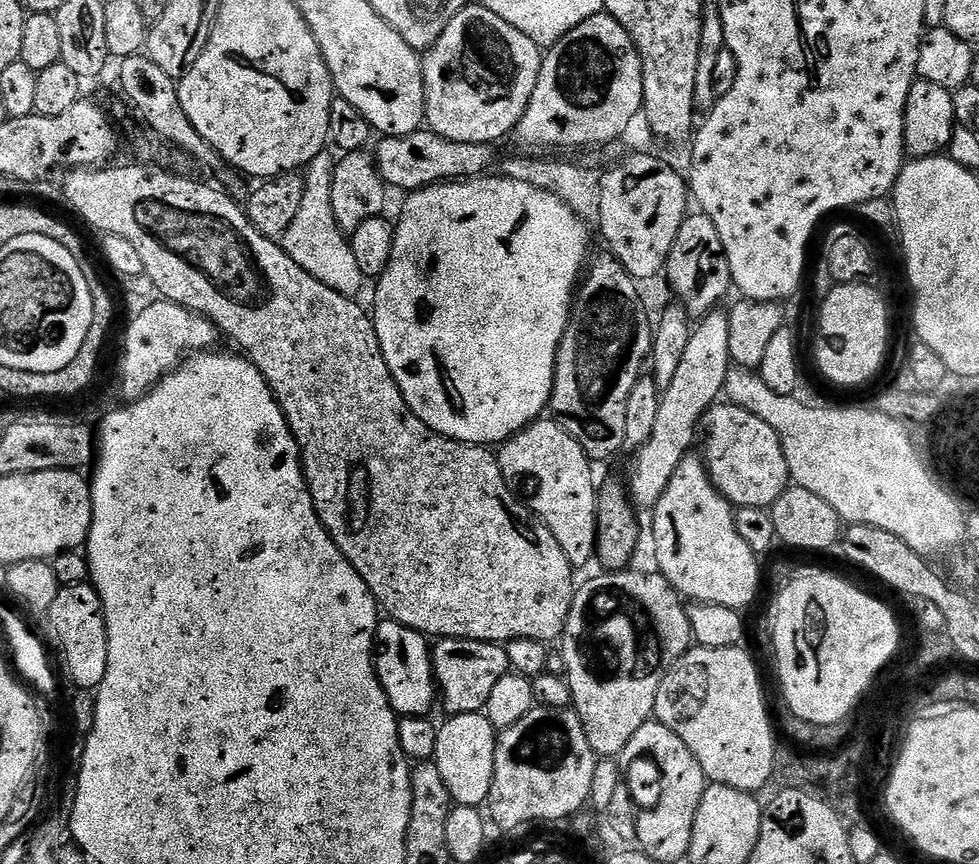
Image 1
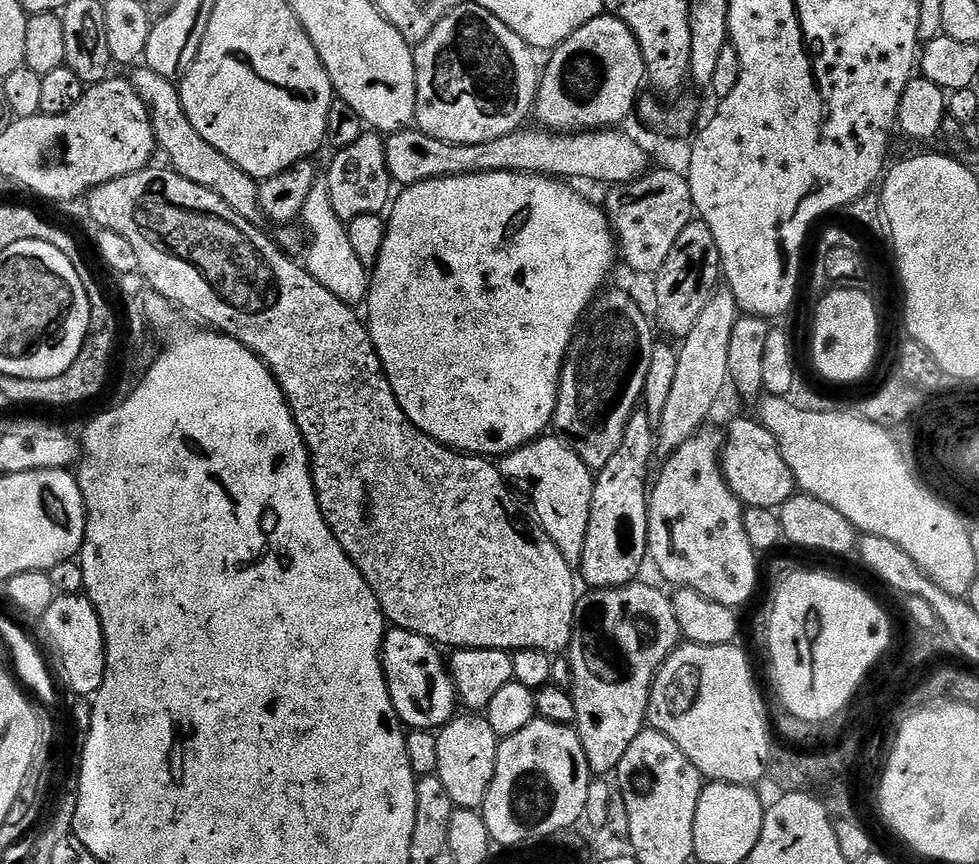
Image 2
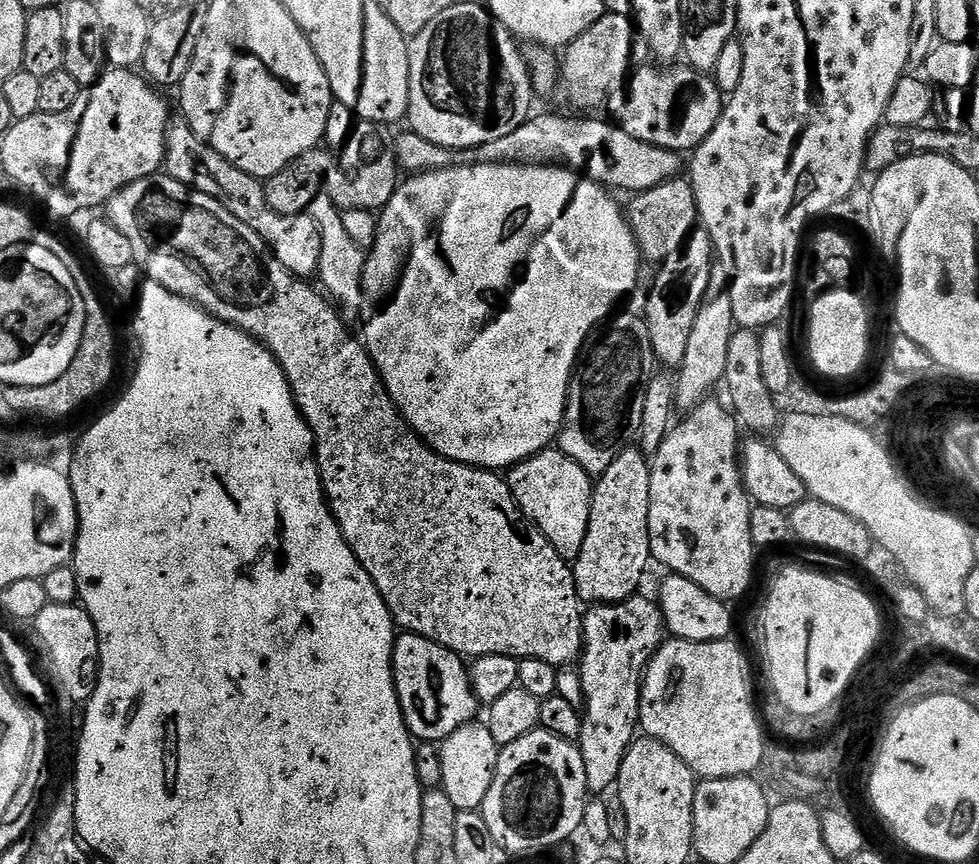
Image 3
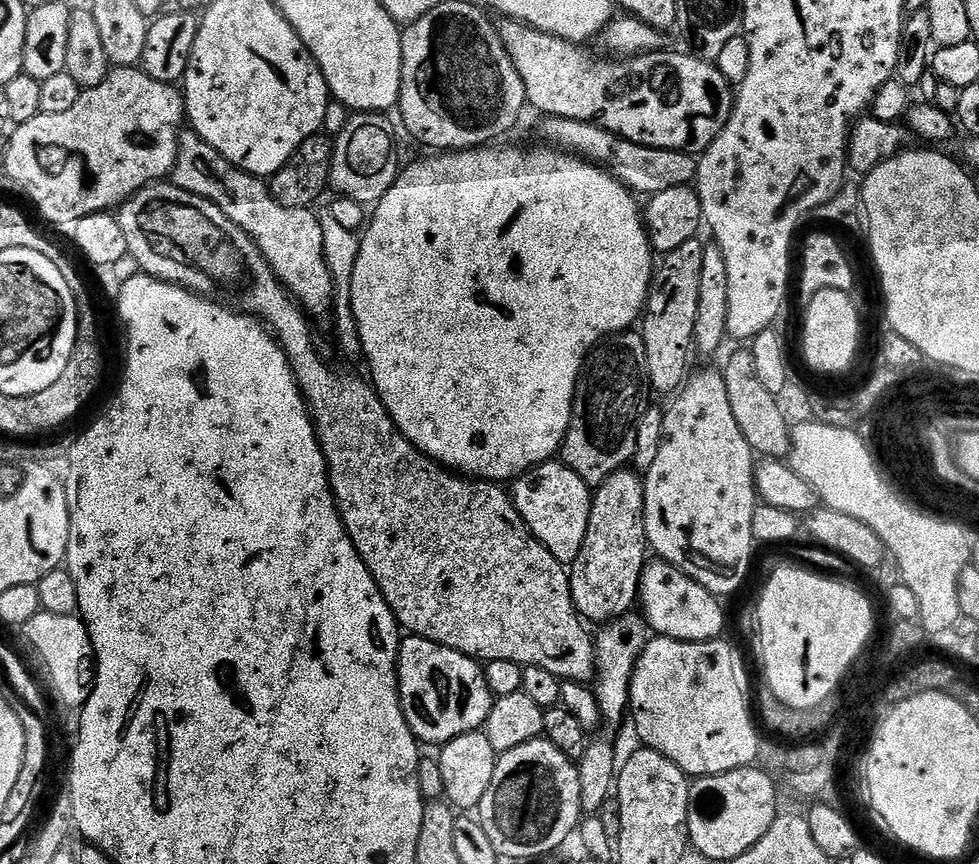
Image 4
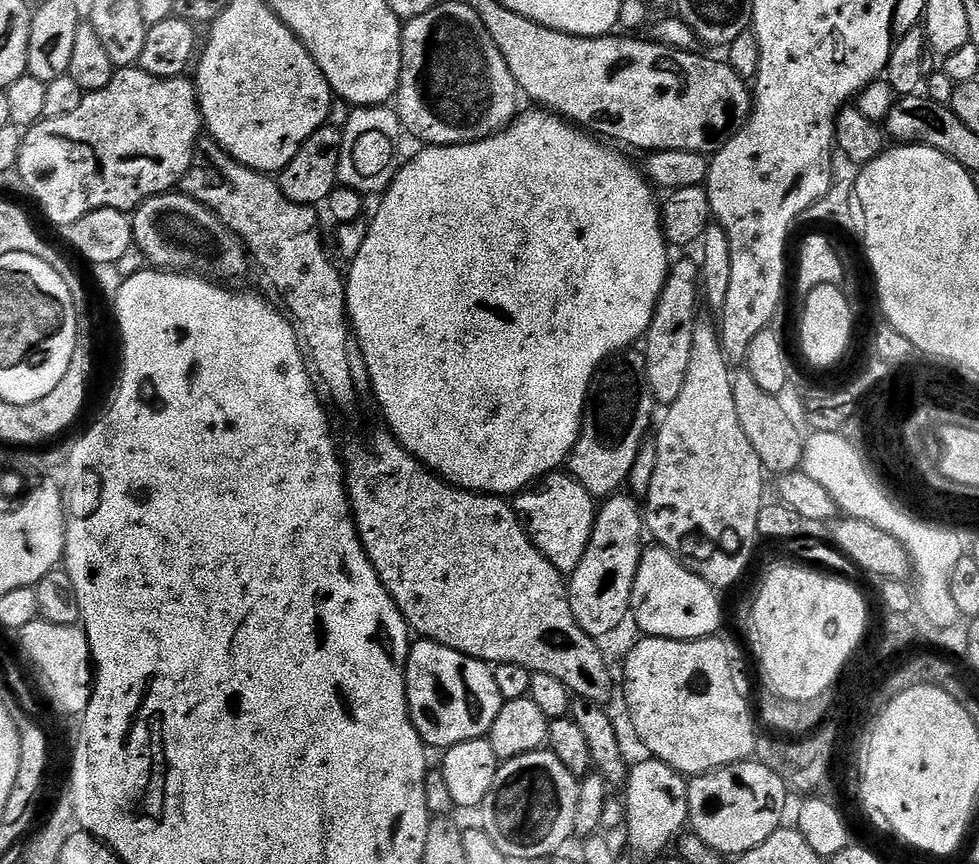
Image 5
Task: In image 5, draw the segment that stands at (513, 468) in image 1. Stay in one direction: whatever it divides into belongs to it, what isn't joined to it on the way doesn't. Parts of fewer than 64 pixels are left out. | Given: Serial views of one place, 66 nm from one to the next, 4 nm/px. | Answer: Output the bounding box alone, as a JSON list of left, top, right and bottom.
[514,470,597,574]

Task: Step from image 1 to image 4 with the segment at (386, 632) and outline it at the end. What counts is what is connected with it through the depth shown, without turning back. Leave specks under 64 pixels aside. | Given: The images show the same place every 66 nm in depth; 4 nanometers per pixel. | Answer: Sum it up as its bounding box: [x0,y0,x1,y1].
[396,634,494,745]

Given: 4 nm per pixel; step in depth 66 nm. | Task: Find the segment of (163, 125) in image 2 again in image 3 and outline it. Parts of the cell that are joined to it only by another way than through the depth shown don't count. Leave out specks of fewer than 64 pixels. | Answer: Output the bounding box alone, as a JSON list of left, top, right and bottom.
[163,118,322,278]

